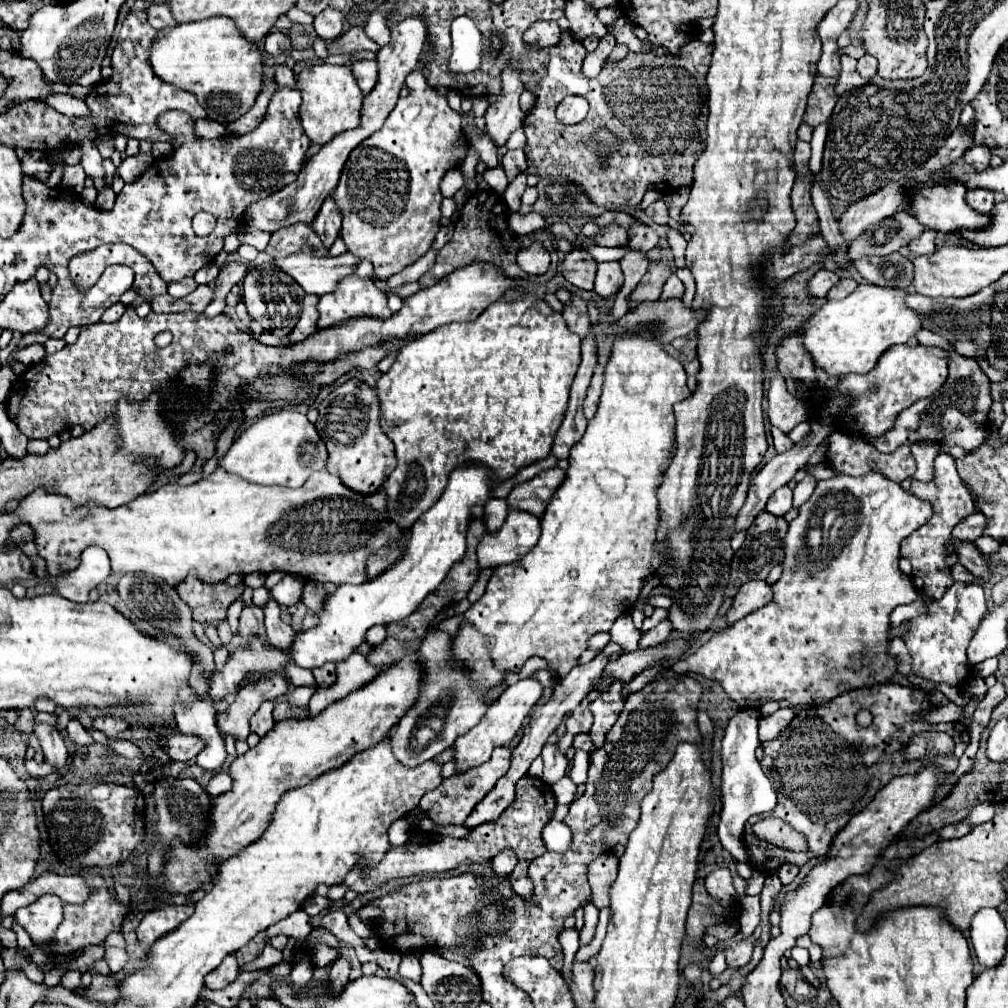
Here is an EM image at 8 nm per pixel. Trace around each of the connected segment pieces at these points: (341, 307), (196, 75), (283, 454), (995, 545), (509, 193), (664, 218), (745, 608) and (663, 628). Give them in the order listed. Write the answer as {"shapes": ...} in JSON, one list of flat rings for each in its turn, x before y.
{"shapes":[[[352,274,338,284,338,290,334,294,324,294,320,298,318,328,332,328,360,316,386,320,392,316,386,300,386,292,376,288,370,278,358,278,356,274]],[[218,16,218,18,208,18,202,22,188,22,188,24,178,24,172,30,160,32,158,38,152,44,150,50,150,62,154,72,168,84,174,84,182,90,192,92,200,106,206,110,208,118,220,124,230,124,244,116,256,102,258,94,262,92,262,54,254,42,248,42,242,32,238,32,238,26,234,20]],[[276,410,256,420,234,440,230,450,222,456,220,468,256,484,300,488,312,472,326,466,326,458,326,446,304,412]],[[982,536,982,538,978,538,978,540,976,540,976,546,978,546,978,550,980,550,982,554,990,556,990,554,998,552,1000,542,996,542,996,540,994,540,994,538,990,538,990,536]],[[522,172,522,174,518,174,510,184,508,184,508,188,506,188,506,192,504,192,504,200,506,200,506,206,508,206,508,210,510,212,518,212,520,210,520,198,522,198,522,194,524,194,524,190,526,190,526,172]],[[654,202,650,208,652,208,652,220,654,220,656,224,668,226,668,210,666,210,664,202]],[[746,582,738,594,734,596,732,608,726,612,728,622,736,622,738,618,744,618,746,614,752,614,754,610,766,606,772,598,772,586,766,582]],[[662,620,654,630,650,630,648,634,642,636,638,648,640,650,646,650,646,648,654,648,654,646,660,646,662,642,666,642,666,638,672,634,672,626,668,620]]]}

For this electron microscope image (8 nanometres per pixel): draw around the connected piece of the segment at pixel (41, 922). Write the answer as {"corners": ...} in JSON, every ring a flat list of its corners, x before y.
{"corners":[[54,896,38,898,38,902,18,910,16,920,34,942,50,942,54,938,54,930,63,920,63,903]]}

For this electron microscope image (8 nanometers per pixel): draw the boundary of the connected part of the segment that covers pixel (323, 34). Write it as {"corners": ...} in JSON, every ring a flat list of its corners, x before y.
{"corners":[[326,8,324,12,320,12,316,18,314,18,314,30,320,38,324,40,336,40,342,32,342,22,344,22,344,14,338,12,338,10,332,10,332,8]]}

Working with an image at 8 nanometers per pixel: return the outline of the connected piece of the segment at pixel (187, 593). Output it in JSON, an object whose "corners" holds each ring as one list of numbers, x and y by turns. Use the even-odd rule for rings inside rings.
{"corners":[[192,570,176,586,176,590,178,590,180,598,192,608,192,614,194,614,196,622,218,626,222,620,226,620,228,606,242,596,244,586,242,584,228,586,226,582,206,584]]}

